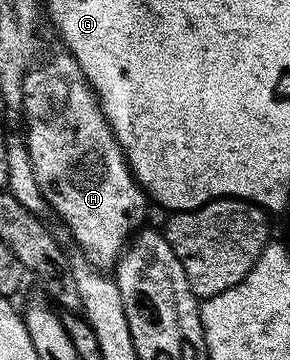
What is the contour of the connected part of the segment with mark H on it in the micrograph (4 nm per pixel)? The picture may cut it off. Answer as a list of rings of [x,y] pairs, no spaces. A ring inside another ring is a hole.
[[[62,52],[49,64],[41,68],[34,67],[26,73],[22,88],[22,113],[27,118],[25,141],[28,156],[48,209],[65,222],[90,267],[104,272],[112,269],[120,260],[133,233],[145,222],[149,198],[134,178],[126,162],[124,148],[115,138],[102,113],[100,101],[72,55]]]

